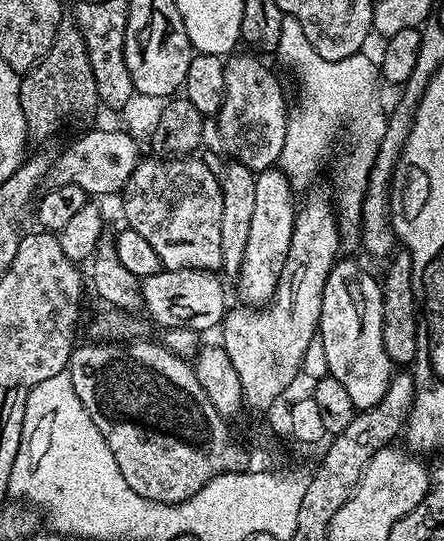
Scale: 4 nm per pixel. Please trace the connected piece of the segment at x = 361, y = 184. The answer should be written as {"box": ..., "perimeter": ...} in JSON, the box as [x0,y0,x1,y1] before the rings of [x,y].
{"box":[276,16,384,238],"perimeter":[[[283,16],[280,27],[280,43],[276,50],[290,64],[292,72],[298,76],[298,85],[302,90],[298,93],[298,114],[289,118],[287,138],[284,149],[280,153],[277,164],[283,173],[290,178],[295,190],[309,190],[314,176],[322,169],[322,160],[330,153],[342,124],[349,117],[358,117],[354,125],[358,130],[351,139],[350,153],[342,159],[338,169],[338,197],[336,193],[336,212],[338,223],[343,234],[357,238],[362,223],[362,204],[368,187],[368,179],[374,170],[374,160],[378,154],[380,134],[384,128],[383,118],[362,117],[366,108],[374,101],[374,92],[380,86],[380,69],[365,52],[352,55],[348,59],[329,61],[320,59],[308,43],[308,35],[304,35],[304,27],[294,17]]]}

